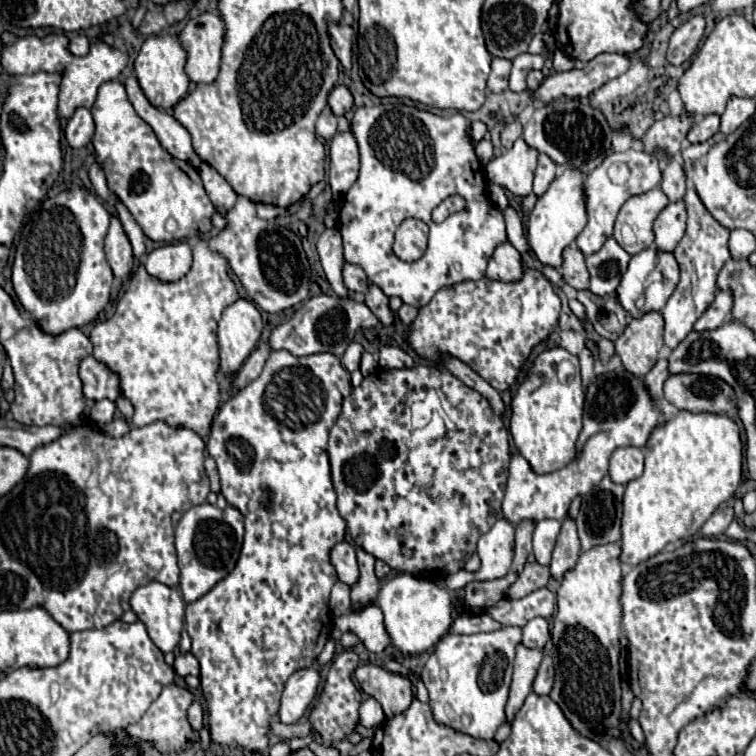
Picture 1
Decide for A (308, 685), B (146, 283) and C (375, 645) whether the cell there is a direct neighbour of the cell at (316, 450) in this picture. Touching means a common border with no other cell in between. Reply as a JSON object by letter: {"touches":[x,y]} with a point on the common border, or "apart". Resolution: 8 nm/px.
{"A":{"touches":[286,681]},"B":{"touches":[211,423]},"C":{"touches":[331,628]}}

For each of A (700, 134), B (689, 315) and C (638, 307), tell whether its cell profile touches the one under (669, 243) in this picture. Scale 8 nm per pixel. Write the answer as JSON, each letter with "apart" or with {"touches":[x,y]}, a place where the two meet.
{"A":"apart","B":{"touches":[686,224]},"C":{"touches":[662,250]}}

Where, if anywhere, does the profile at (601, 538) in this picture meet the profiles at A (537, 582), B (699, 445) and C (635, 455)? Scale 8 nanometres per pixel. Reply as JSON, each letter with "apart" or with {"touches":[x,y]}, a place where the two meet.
{"A":"apart","B":{"touches":[622,513]},"C":{"touches":[614,481]}}

